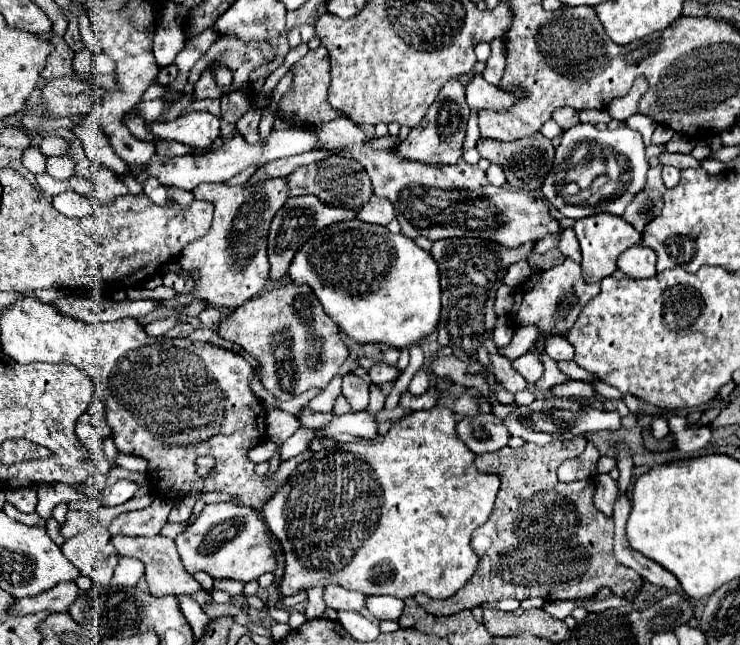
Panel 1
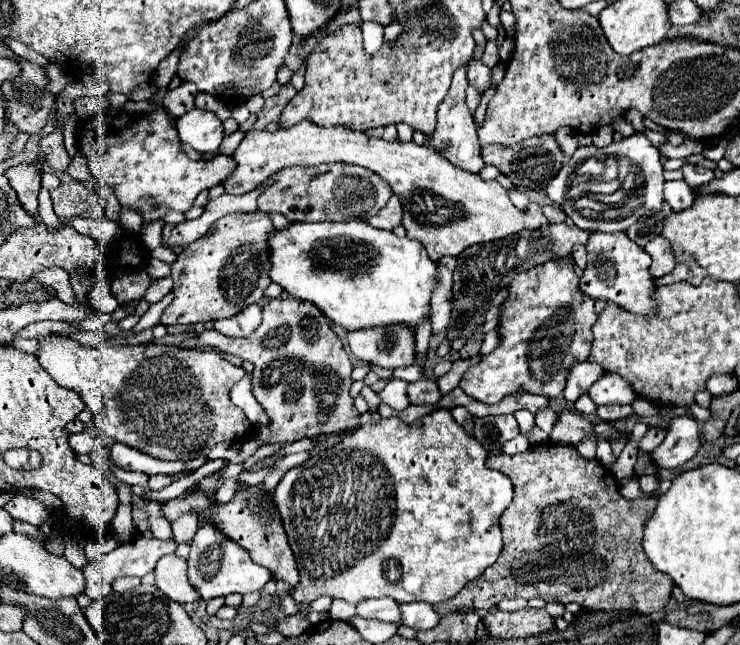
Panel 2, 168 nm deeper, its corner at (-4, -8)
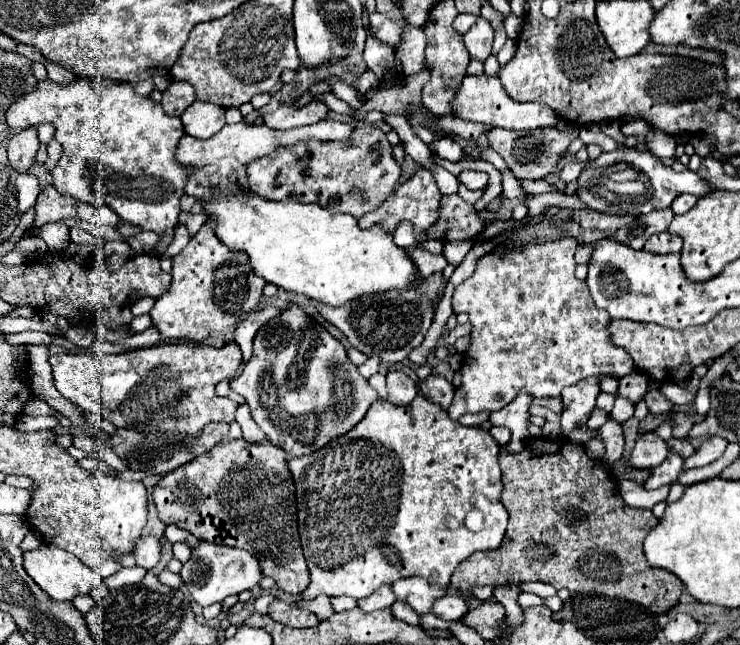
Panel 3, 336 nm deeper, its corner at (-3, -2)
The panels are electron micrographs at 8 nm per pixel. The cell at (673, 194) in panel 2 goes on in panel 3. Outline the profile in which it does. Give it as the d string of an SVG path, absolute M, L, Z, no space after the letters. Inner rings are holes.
M679 195L673 203L671 203L671 209L673 209L673 213L687 213L695 203L697 203L697 195Z

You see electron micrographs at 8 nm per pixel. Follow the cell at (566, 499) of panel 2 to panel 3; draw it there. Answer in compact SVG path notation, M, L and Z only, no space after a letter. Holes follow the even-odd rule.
M541 437L531 439L519 455L511 455L507 447L501 447L499 461L503 471L501 503L509 513L507 533L499 549L475 553L471 559L459 563L451 575L451 587L467 595L471 593L471 587L481 585L501 587L523 581L543 581L555 589L565 587L571 593L597 593L633 601L657 615L667 613L677 605L683 591L681 579L669 571L651 567L643 555L643 539L647 537L647 529L651 531L651 527L659 523L657 517L649 509L633 509L623 501L619 487L611 479L603 461L587 457L583 445L571 443L567 439L547 441Z

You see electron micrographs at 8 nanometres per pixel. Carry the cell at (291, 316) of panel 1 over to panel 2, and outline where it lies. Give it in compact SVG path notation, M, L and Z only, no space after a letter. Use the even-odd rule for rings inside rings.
M270 299L262 307L262 323L258 329L248 337L226 337L214 329L206 329L196 337L200 347L214 347L216 351L236 355L244 361L250 361L254 365L252 375L252 393L256 401L266 409L270 417L270 429L278 443L294 443L304 437L318 437L318 435L330 435L330 433L344 433L346 429L354 427L358 417L354 415L352 397L350 397L350 373L352 363L348 359L348 353L344 351L342 341L330 327L330 321L324 313L310 301L298 301L298 299Z

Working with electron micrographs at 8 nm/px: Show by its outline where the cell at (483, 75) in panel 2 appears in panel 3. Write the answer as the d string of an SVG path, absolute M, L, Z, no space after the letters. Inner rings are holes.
M477 17L475 25L463 35L465 47L471 53L471 59L485 61L491 55L491 41L493 41L493 29L491 23L483 17Z

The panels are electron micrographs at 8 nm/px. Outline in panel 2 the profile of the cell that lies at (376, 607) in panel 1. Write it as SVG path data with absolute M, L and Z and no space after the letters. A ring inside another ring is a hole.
M400 603L400 625L412 629L432 629L440 621L440 615L430 603Z

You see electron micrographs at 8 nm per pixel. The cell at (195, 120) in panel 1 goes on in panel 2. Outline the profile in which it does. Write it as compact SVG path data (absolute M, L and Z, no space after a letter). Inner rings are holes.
M192 109L182 115L176 121L176 129L180 141L194 147L198 153L216 153L224 139L222 121L214 113L202 109Z

